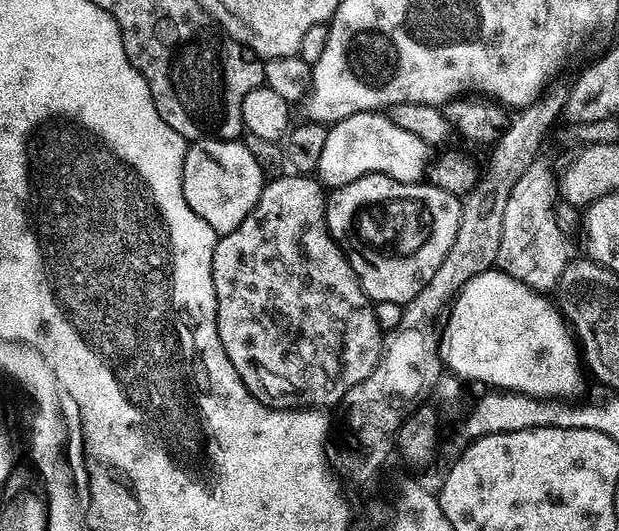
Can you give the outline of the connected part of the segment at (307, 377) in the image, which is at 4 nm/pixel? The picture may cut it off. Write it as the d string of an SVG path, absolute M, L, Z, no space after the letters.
M287 172L282 176L272 177L264 185L253 212L249 212L249 216L245 216L245 220L241 220L241 224L237 224L237 228L233 228L233 232L222 235L216 241L213 252L213 288L217 292L217 332L221 336L225 356L229 356L233 368L237 368L237 376L241 376L245 388L249 388L251 394L256 395L259 401L269 407L276 405L275 390L277 393L283 394L282 405L287 408L294 407L297 403L295 401L299 401L298 405L303 408L338 407L342 403L345 392L349 392L349 388L353 388L353 384L361 384L361 380L365 380L365 376L369 376L369 372L373 372L373 368L379 362L380 354L383 353L385 334L377 324L375 307L361 288L343 250L336 244L329 232L325 190L314 177Z

